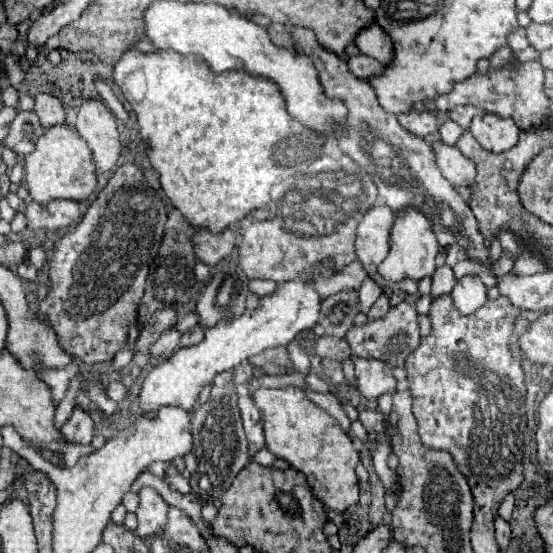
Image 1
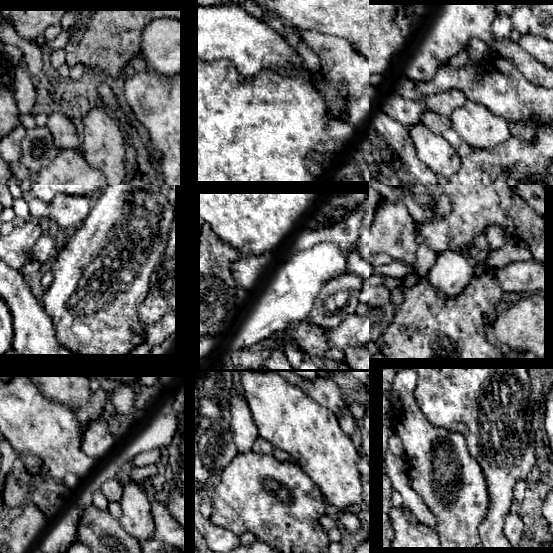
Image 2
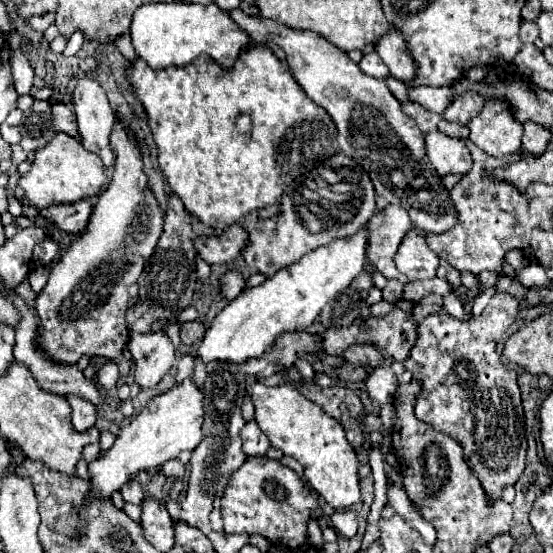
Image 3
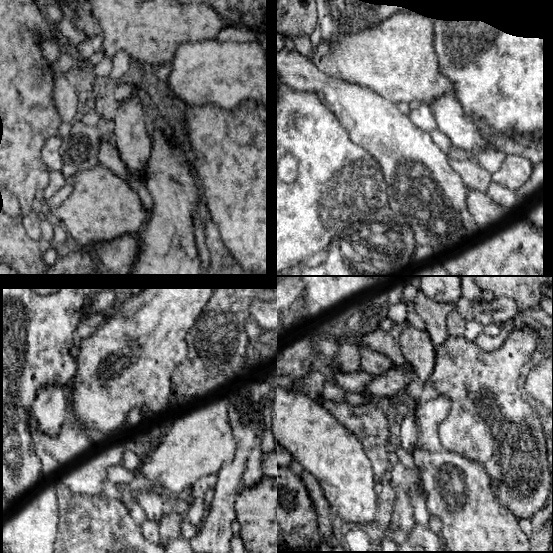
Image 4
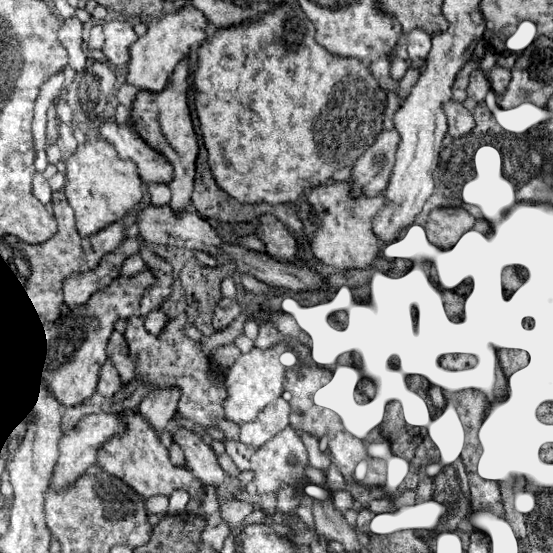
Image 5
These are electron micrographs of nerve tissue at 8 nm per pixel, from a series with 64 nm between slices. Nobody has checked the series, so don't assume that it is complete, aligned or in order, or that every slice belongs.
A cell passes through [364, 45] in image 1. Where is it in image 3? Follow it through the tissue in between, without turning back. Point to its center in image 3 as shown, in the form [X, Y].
[395, 54]

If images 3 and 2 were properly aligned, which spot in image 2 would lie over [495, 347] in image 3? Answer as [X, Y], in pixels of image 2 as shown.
[476, 329]

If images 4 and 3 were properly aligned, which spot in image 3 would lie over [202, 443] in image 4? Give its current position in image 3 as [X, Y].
[181, 420]

